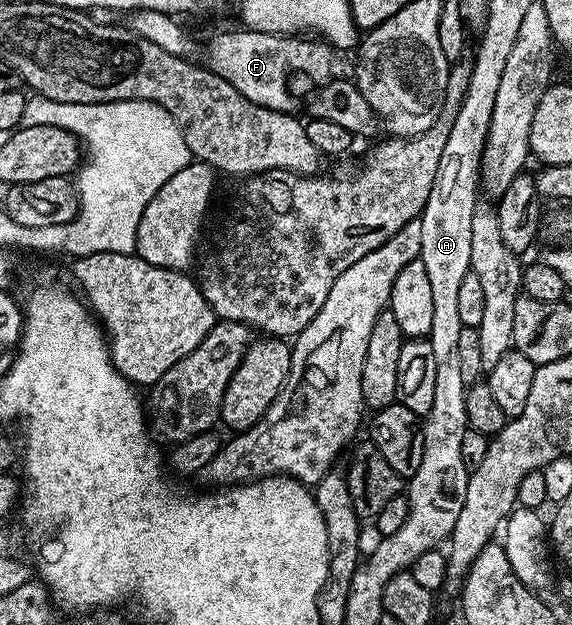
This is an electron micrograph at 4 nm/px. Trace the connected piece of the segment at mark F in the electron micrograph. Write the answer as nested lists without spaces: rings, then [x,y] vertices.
[[[226,31],[210,43],[210,70],[221,73],[248,101],[264,105],[273,111],[293,112],[294,95],[290,92],[290,75],[302,74],[314,85],[321,85],[331,78],[330,66],[334,59],[329,43],[314,37],[273,35],[259,31]]]

